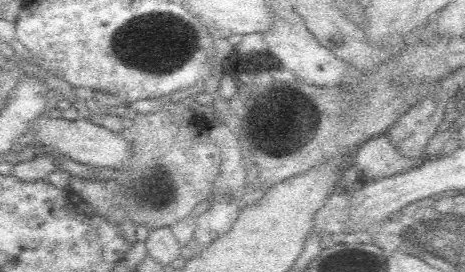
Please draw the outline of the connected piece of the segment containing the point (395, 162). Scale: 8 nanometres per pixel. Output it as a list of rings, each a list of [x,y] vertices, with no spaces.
[[[383,133],[362,142],[353,152],[355,162],[352,166],[359,172],[358,183],[383,177],[395,176],[405,172],[409,166],[413,168],[416,162],[409,160],[397,149],[391,141],[389,133]]]

